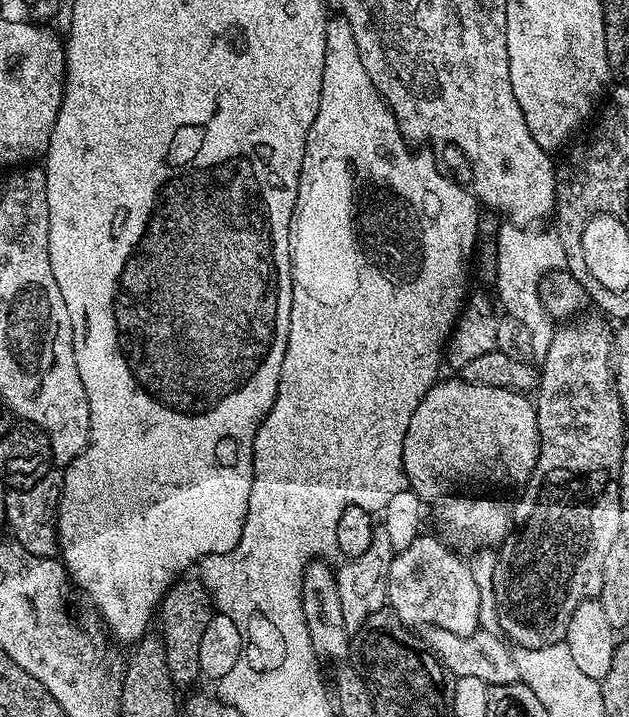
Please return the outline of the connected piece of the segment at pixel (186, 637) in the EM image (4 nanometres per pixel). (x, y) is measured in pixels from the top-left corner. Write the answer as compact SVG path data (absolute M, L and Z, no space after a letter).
M181 578L168 589L158 609L158 635L163 638L166 648L166 666L170 670L170 678L177 689L184 690L200 676L198 666L198 645L202 643L202 633L214 615L214 605L208 591L199 579Z

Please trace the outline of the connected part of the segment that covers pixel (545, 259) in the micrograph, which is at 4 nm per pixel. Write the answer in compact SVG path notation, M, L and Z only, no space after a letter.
M511 222L501 223L494 238L496 243L496 292L507 315L524 323L531 331L533 341L533 361L541 364L546 358L554 324L544 304L540 301L540 285L547 273L565 269L565 251L561 240L553 229L538 230L515 225Z

